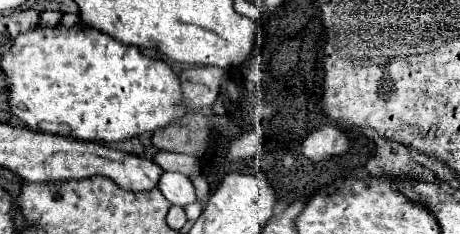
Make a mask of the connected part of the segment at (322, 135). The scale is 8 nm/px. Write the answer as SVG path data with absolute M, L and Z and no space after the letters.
M325 124L317 132L309 134L303 142L303 154L309 160L325 160L327 156L337 156L345 154L349 150L349 138L347 134L335 126L335 124Z

